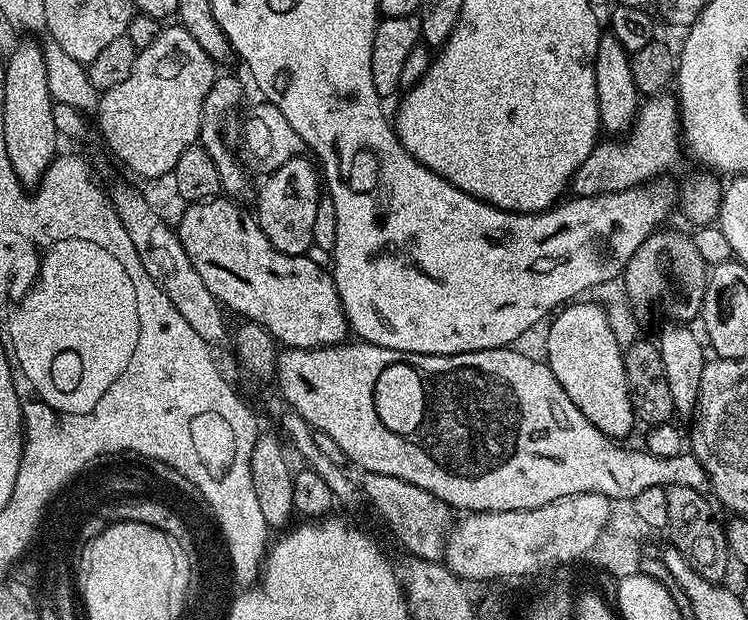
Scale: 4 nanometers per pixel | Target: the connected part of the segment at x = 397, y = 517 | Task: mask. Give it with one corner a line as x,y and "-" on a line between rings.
364,472
358,483
365,501
372,503
372,508
388,523
388,528
394,535
400,536
400,544
413,557
420,560
439,561
444,554
444,546
448,539
448,530
454,523
453,509
443,504
434,494
422,490
422,486
410,486
410,482
402,482
402,478
390,478
390,474
374,474

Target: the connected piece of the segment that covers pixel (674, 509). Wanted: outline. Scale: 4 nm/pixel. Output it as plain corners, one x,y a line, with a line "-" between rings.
670,484
666,488
666,518
668,527
667,543
678,549
682,558
695,572
702,574
702,578
713,582
723,581
723,576
728,572
730,565
730,553
724,524
716,521
716,512
712,509
713,501
707,495
698,490
690,490
686,486

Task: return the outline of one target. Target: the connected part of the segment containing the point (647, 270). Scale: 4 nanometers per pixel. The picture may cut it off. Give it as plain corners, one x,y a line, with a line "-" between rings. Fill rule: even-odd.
657,230
651,232
634,250
630,262
624,267
622,281
624,280
624,292
628,295
628,300
632,303
632,312
640,320
648,320
652,316
652,299
656,292
652,289
652,284
660,284
665,280
672,287
672,292
676,296
670,297
666,304
668,312
672,316
677,316
677,321
692,322
700,315
700,307
704,301
704,291
708,285
708,272
704,268
704,256
700,253
700,248
684,232
664,232

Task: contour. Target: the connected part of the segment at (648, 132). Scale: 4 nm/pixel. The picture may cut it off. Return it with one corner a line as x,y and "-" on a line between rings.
672,94
649,95
641,103
636,120
623,138
601,139
596,148
590,150
586,162
582,162
572,176
571,191
574,190
576,196
598,196
639,188
663,177
660,175
667,168
674,167
680,148
682,152
682,125
677,97

